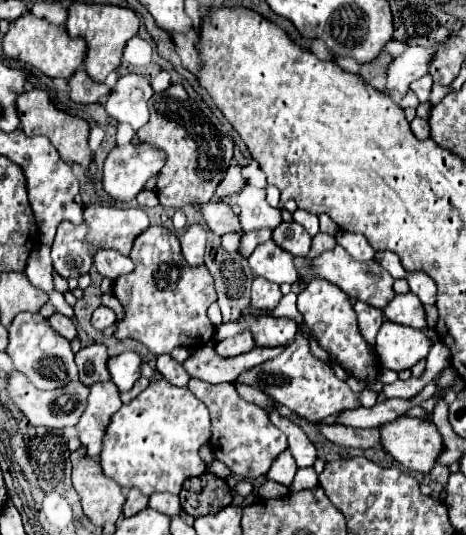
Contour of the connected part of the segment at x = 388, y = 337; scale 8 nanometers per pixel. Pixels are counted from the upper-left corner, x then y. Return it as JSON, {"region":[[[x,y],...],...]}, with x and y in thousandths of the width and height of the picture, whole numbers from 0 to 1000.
{"region":[[[824,600],[807,630],[807,656],[828,690],[863,693],[918,664],[923,637],[897,615],[871,615],[867,607]]]}

